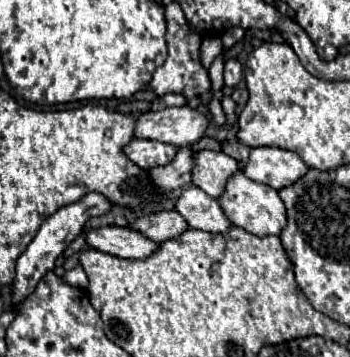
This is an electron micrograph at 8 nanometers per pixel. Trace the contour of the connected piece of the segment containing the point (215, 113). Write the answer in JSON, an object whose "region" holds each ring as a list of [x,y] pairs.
{"region":[[[215,97],[210,101],[208,111],[212,122],[216,123],[218,126],[223,126],[225,124],[225,113],[220,102]]]}

